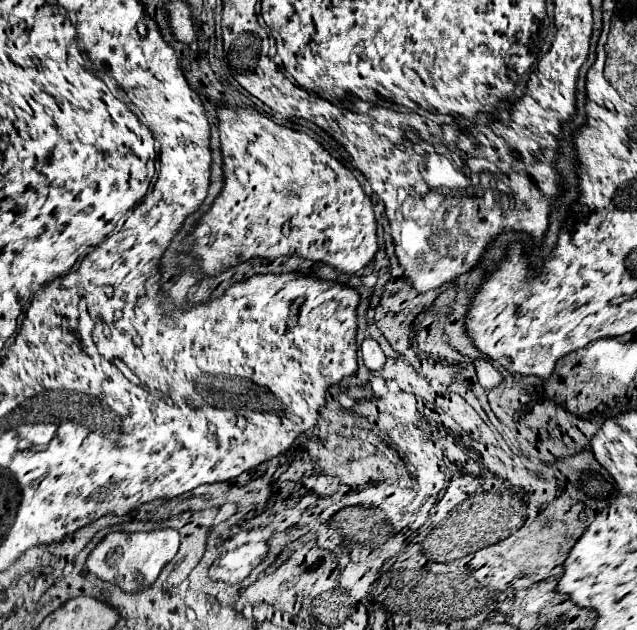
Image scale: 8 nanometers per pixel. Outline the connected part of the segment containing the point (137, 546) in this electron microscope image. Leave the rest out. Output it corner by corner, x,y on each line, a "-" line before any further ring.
161,528
151,532
109,532
87,556
87,568
97,578
117,582
125,592
139,592
147,588
161,572
161,568
177,554
179,532
175,528

